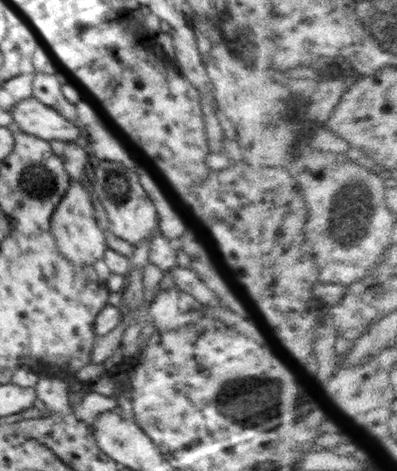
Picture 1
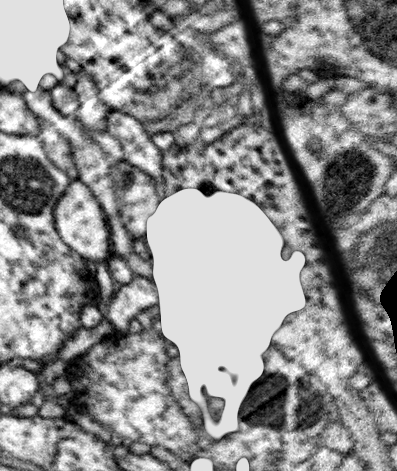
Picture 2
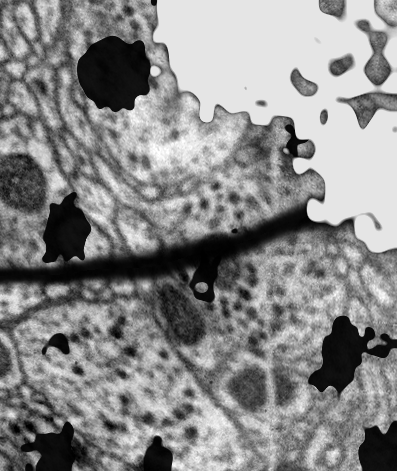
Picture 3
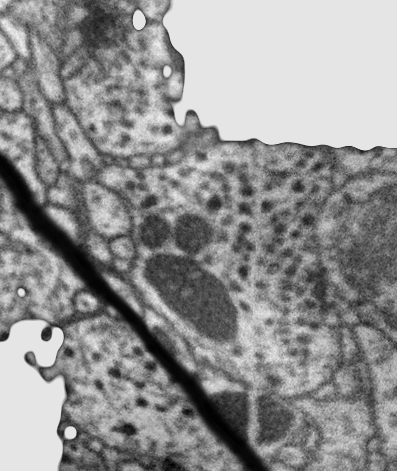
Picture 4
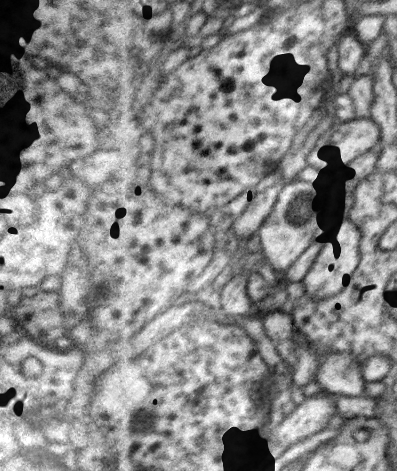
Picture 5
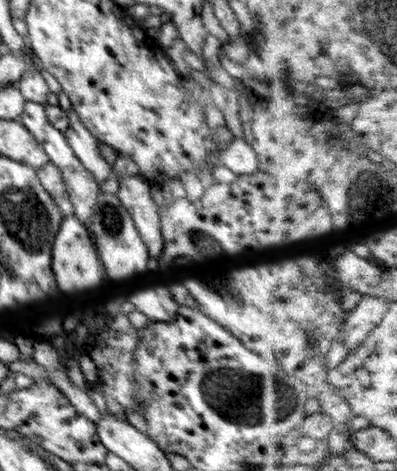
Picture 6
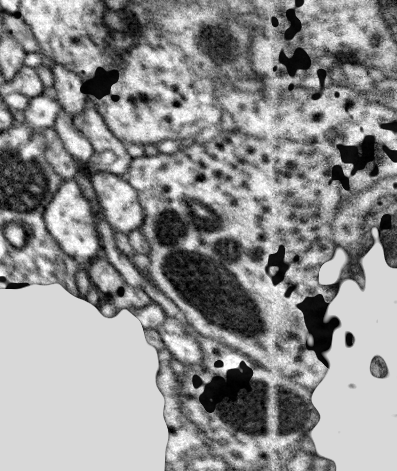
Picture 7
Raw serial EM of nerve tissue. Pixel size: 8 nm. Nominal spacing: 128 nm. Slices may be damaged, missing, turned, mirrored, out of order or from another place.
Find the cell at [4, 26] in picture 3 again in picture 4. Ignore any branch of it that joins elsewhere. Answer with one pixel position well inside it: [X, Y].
[0, 55]

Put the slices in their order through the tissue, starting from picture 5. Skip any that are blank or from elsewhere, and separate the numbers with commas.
5, 1, 6, 2, 7, 4, 3

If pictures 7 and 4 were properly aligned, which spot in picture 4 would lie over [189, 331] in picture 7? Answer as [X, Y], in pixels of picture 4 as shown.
[173, 342]

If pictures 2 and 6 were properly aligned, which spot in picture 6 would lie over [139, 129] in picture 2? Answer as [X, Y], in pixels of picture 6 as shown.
[122, 158]

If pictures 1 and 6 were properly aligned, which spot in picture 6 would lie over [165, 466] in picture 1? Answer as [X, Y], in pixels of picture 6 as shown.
[154, 452]

